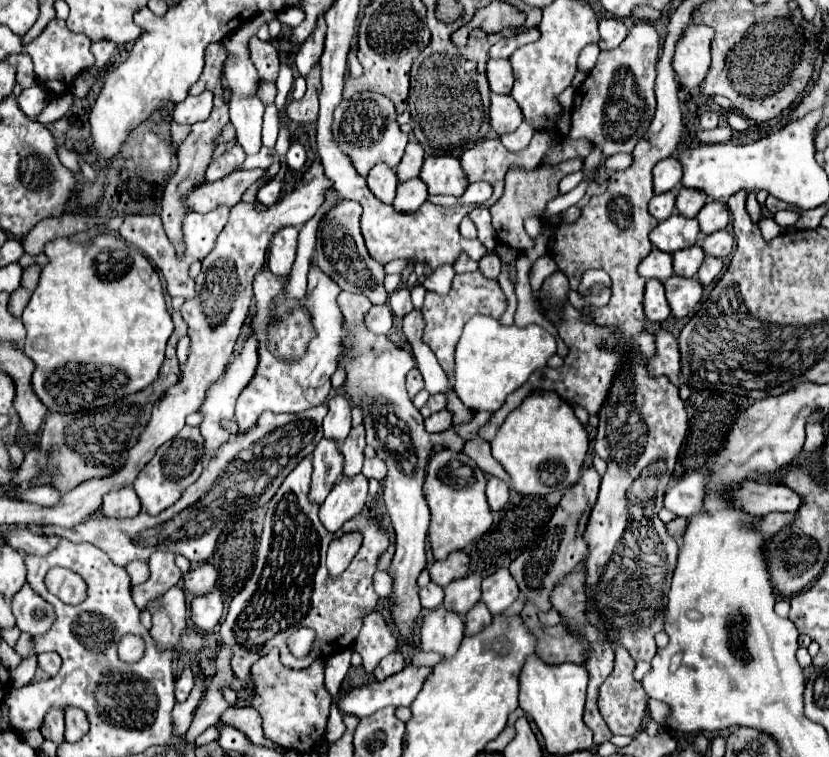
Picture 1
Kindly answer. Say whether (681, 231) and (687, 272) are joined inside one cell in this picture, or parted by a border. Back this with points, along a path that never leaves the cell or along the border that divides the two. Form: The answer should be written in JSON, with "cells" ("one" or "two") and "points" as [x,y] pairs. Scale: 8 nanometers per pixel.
{"cells":"two","points":[[673,255],[676,252],[678,252],[678,250],[682,251],[686,248],[691,248],[692,246],[695,246],[697,243],[699,243]]}

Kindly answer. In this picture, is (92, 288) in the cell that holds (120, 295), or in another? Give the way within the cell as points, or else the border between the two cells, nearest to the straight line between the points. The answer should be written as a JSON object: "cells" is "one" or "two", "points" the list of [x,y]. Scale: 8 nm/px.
{"cells":"one","points":[[106,294]]}

